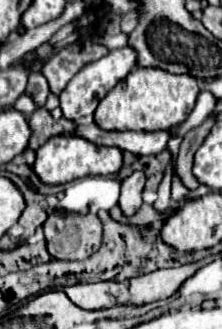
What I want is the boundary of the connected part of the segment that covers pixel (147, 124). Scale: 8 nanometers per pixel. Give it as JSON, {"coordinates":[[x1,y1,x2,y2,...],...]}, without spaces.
{"coordinates":[[135,67,117,83,95,109,95,123,107,131,157,131,171,129,187,119,199,97,193,75,173,75,157,67]]}

